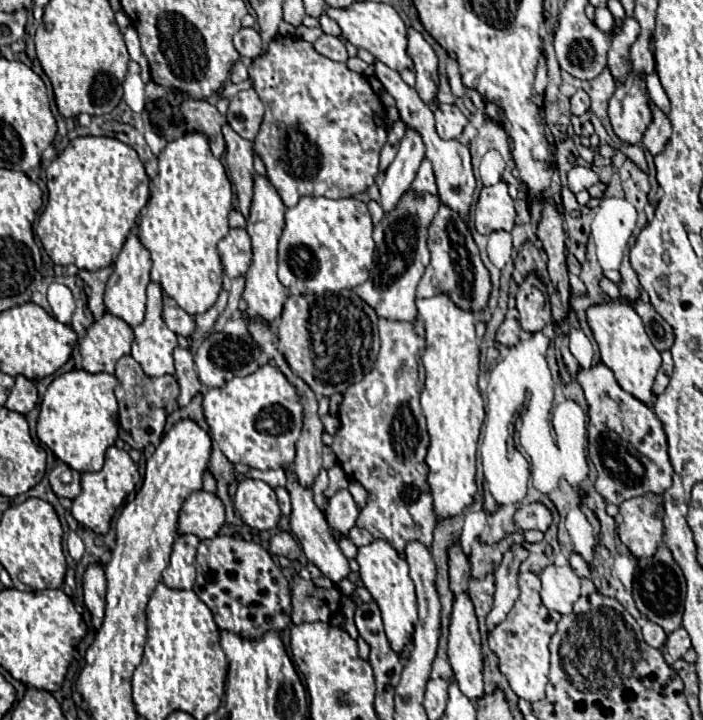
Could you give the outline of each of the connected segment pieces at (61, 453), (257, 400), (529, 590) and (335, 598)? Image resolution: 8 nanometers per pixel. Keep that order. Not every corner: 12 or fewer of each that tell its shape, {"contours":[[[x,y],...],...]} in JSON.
{"contours":[[[117,379],[51,381],[37,437],[79,473],[99,471],[119,431]],[[275,365],[203,395],[231,463],[293,465],[305,413]],[[535,573],[489,635],[501,671],[525,701],[545,697],[559,613]],[[327,579],[293,583],[293,623],[329,621],[341,591]]]}

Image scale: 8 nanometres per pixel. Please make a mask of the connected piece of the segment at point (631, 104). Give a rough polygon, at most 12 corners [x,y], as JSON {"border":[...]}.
{"border":[[639,73],[609,101],[615,135],[641,143],[651,123],[647,87]]}

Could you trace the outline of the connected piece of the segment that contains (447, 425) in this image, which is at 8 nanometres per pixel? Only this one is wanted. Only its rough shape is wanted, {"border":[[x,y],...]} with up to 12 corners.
{"border":[[417,299],[437,519],[473,503],[485,419],[475,317]]}

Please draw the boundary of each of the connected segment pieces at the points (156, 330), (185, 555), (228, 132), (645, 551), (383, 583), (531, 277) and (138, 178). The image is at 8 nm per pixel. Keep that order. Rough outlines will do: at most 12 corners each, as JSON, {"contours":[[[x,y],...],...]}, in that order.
{"contours":[[[147,285],[147,311],[131,355],[145,375],[175,373],[177,335],[165,325],[163,291]],[[179,535],[163,583],[191,589],[199,539]],[[223,125],[225,159],[239,211],[249,217],[253,143]],[[653,493],[619,505],[623,545],[653,557],[663,539],[663,499]],[[373,539],[359,575],[397,653],[417,621],[407,561]],[[535,273],[519,285],[521,327],[541,331],[551,321],[547,287]],[[115,137],[47,167],[35,233],[55,265],[117,261],[149,177]]]}

